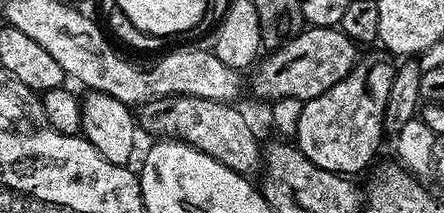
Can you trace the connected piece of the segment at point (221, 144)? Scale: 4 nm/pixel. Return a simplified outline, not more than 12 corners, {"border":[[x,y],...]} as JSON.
{"border":[[161,97],[138,125],[185,141],[235,173],[259,174],[262,145],[232,103]]}

